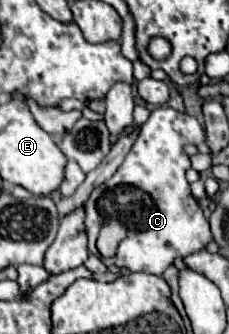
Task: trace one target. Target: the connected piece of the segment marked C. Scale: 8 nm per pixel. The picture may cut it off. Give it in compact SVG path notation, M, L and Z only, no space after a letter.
M169 106L151 110L151 116L145 124L139 128L133 124L127 126L123 136L135 130L137 138L119 170L107 182L97 186L83 206L85 232L89 238L89 252L99 256L95 240L99 236L99 228L103 226L103 216L115 216L115 220L127 228L127 236L121 240L117 254L113 258L103 258L103 262L107 266L127 268L131 272L149 272L161 276L177 258L187 258L213 240L209 222L203 216L199 202L191 196L189 182L185 180L191 160L183 146L197 144L199 150L207 150L205 130L197 118L177 112Z

